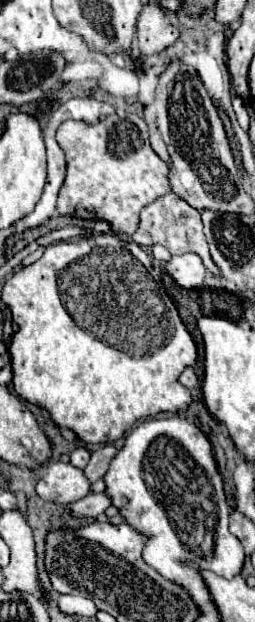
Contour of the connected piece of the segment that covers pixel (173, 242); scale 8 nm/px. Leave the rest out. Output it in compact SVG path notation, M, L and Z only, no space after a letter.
M167 192L165 196L157 198L153 204L145 206L145 210L141 212L141 224L137 228L137 232L131 236L133 242L137 242L139 246L155 246L155 244L161 244L165 246L171 254L187 254L187 252L193 252L193 254L199 254L205 268L215 276L215 278L221 278L221 272L219 268L215 266L215 262L211 260L211 254L209 254L209 246L205 242L205 236L203 236L203 224L201 224L201 214L191 208L185 200L181 200L177 194L173 192Z

